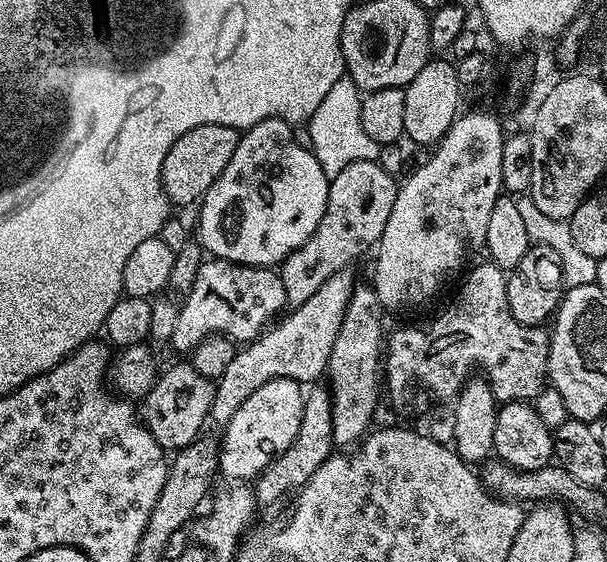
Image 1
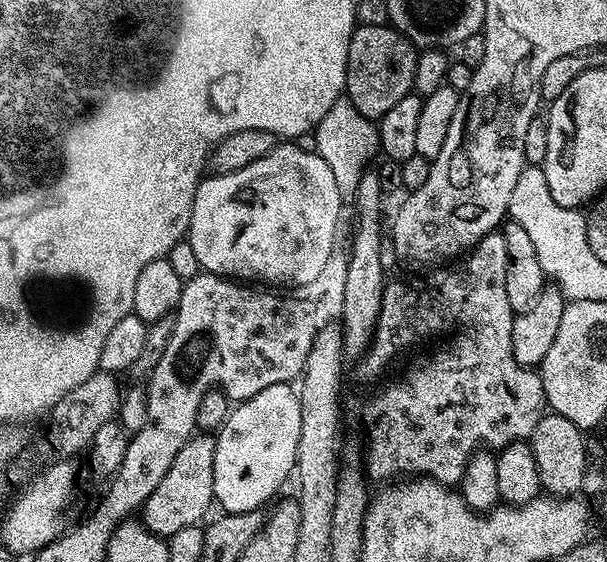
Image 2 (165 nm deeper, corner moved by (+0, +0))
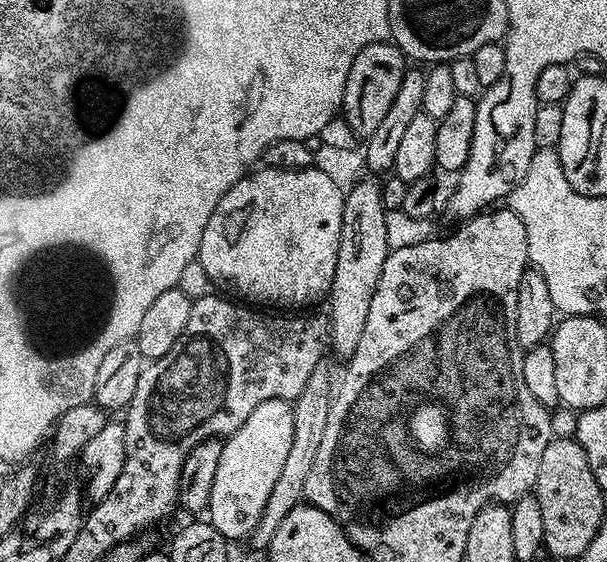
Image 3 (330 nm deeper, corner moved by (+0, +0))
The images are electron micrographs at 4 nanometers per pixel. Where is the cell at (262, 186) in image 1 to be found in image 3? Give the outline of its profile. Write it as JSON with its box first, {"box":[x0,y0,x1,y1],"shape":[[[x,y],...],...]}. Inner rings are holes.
{"box":[198,166,345,310],"shape":[[[315,166],[298,170],[257,167],[230,186],[218,206],[214,206],[214,214],[210,214],[206,230],[202,230],[198,258],[213,282],[233,288],[238,295],[245,296],[240,298],[253,300],[248,301],[253,305],[273,304],[276,310],[307,309],[307,304],[323,301],[332,288],[345,195],[329,175]]]}

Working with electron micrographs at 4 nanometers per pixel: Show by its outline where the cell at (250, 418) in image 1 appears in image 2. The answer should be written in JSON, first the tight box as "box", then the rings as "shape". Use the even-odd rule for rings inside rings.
{"box":[215,384,301,513],"shape":[[[292,384],[266,386],[254,398],[239,401],[215,433],[215,503],[221,504],[225,513],[263,509],[264,503],[277,495],[284,479],[293,475],[301,430],[300,394]]]}

